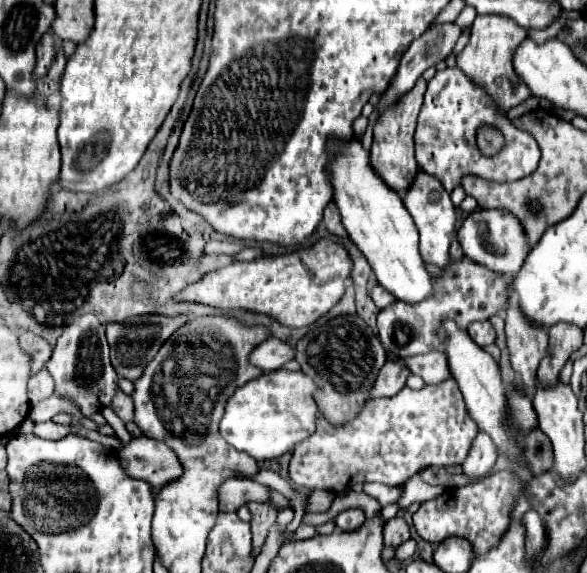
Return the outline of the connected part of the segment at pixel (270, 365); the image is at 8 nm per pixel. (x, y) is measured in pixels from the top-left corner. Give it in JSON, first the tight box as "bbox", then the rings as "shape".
{"bbox":[249,337,295,371],"shape":[[[269,337],[267,341],[259,343],[251,351],[249,361],[253,367],[261,367],[263,371],[275,371],[275,369],[281,369],[293,357],[295,357],[295,349],[289,343],[283,343],[275,337]]]}

